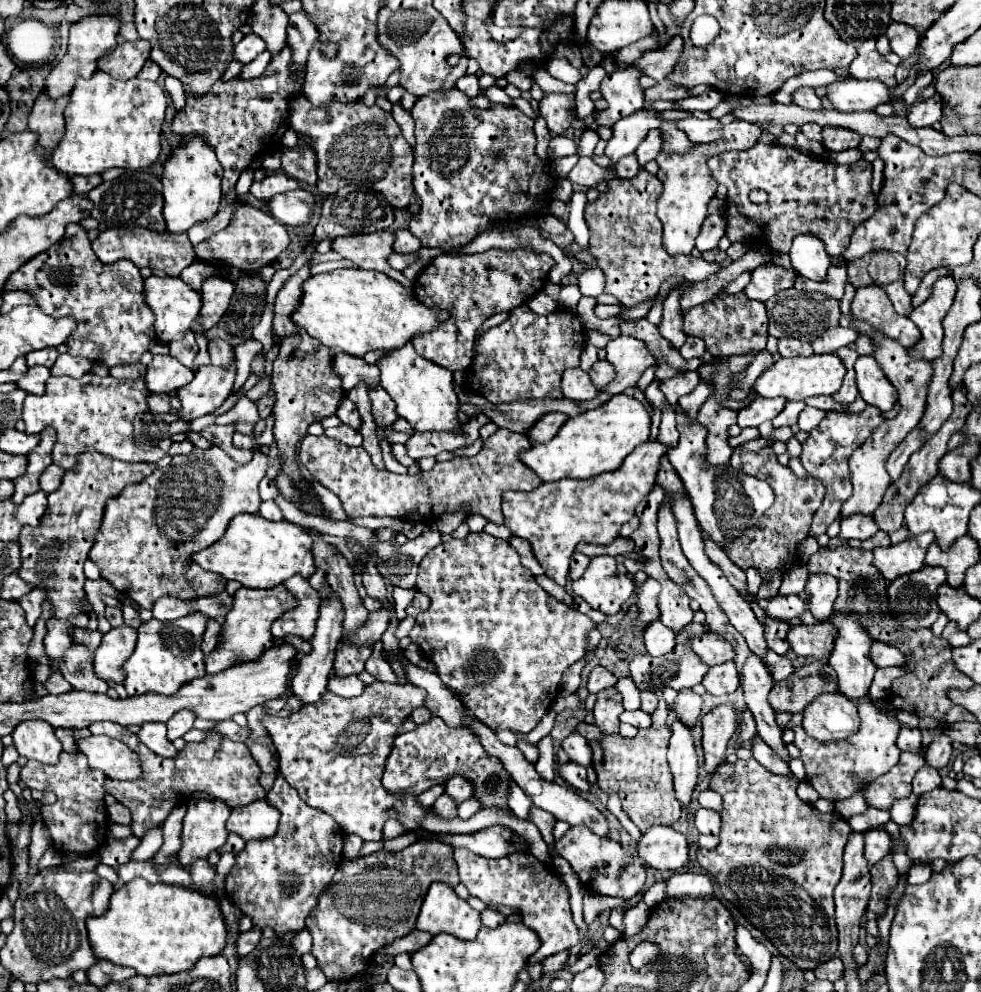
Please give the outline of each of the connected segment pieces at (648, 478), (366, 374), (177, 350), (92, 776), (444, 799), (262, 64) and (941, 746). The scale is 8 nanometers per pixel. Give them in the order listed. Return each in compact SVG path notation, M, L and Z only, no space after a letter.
M648 440L640 444L620 466L620 470L600 474L590 480L560 480L560 482L548 482L540 484L536 490L530 492L504 492L502 496L502 512L504 512L504 524L510 528L512 536L520 536L532 544L532 550L540 562L540 566L546 570L546 576L550 576L560 586L566 584L568 576L568 564L570 556L574 554L576 544L580 542L592 542L592 544L610 544L620 536L622 524L626 524L632 516L636 506L650 494L650 490L656 484L656 472L660 466L660 458L668 452L670 446L664 446L658 440Z
M336 352L332 356L332 370L336 370L336 376L342 380L344 392L350 392L360 380L366 382L366 386L374 386L378 382L376 366L370 366L362 358L352 358L344 352Z
M192 330L186 332L184 340L180 340L180 342L172 342L172 344L170 344L170 354L172 354L174 358L178 358L184 366L192 368L194 358L198 356L198 344L196 344L196 340L194 340Z
M62 752L58 764L54 766L28 762L20 772L20 780L28 788L50 790L56 794L58 800L52 806L42 806L42 820L50 832L52 846L56 852L92 854L106 840L108 836L108 814L106 814L106 804L104 804L106 774L100 770L92 770L84 754Z
M442 794L436 802L434 802L434 814L442 820L452 820L456 818L456 802L452 798L448 798L446 794Z
M264 50L252 62L248 62L248 66L242 68L240 78L258 78L258 76L262 76L264 70L266 70L266 66L270 64L270 60L272 60L272 54L268 54L268 50Z
M940 734L928 746L926 764L932 766L932 768L936 768L936 770L946 768L950 764L950 754L952 754L952 740L946 734Z

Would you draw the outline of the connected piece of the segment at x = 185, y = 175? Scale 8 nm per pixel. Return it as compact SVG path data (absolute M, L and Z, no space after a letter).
M188 138L184 146L176 150L176 154L166 162L162 174L162 194L164 194L164 220L166 228L172 234L188 232L194 224L202 220L214 218L220 208L220 180L222 180L222 166L216 160L214 150L200 138Z

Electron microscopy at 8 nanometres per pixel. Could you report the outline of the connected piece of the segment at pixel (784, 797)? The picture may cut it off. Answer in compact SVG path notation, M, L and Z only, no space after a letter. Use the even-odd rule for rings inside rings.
M738 760L734 764L724 762L718 766L710 780L710 788L722 794L722 828L720 844L716 850L698 850L698 864L716 878L720 892L756 926L760 928L780 950L782 956L792 960L802 970L814 970L828 962L838 952L836 924L834 924L834 888L842 874L842 854L852 832L846 820L836 814L822 814L812 804L806 804L796 794L798 780L784 778L768 772L756 760ZM784 850L794 852L802 860L794 866L782 866L770 860L770 852Z

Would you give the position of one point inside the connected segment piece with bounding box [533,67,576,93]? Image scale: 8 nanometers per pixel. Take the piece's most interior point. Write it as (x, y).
(548, 83)

